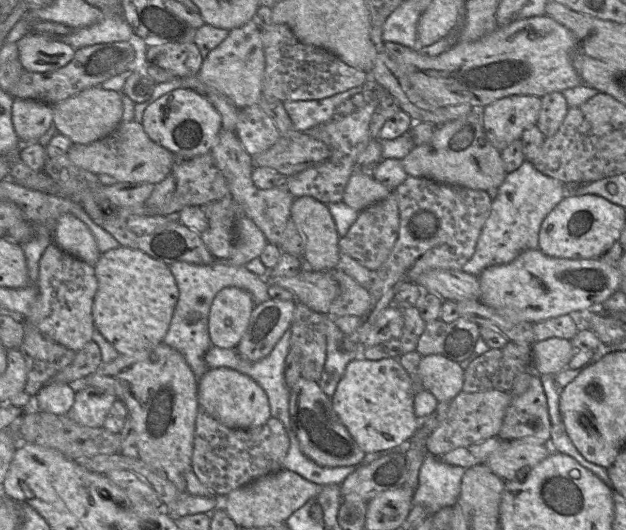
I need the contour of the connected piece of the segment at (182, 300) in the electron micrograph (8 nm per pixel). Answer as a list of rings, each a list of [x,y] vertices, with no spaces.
[[[216,260],[210,265],[177,261],[170,264],[169,268],[178,286],[179,297],[163,342],[184,356],[197,380],[199,380],[209,369],[204,356],[212,347],[208,316],[216,294],[223,288],[237,287],[247,291],[257,305],[271,299],[268,294],[268,283],[245,266],[235,266],[229,261],[223,260]]]

